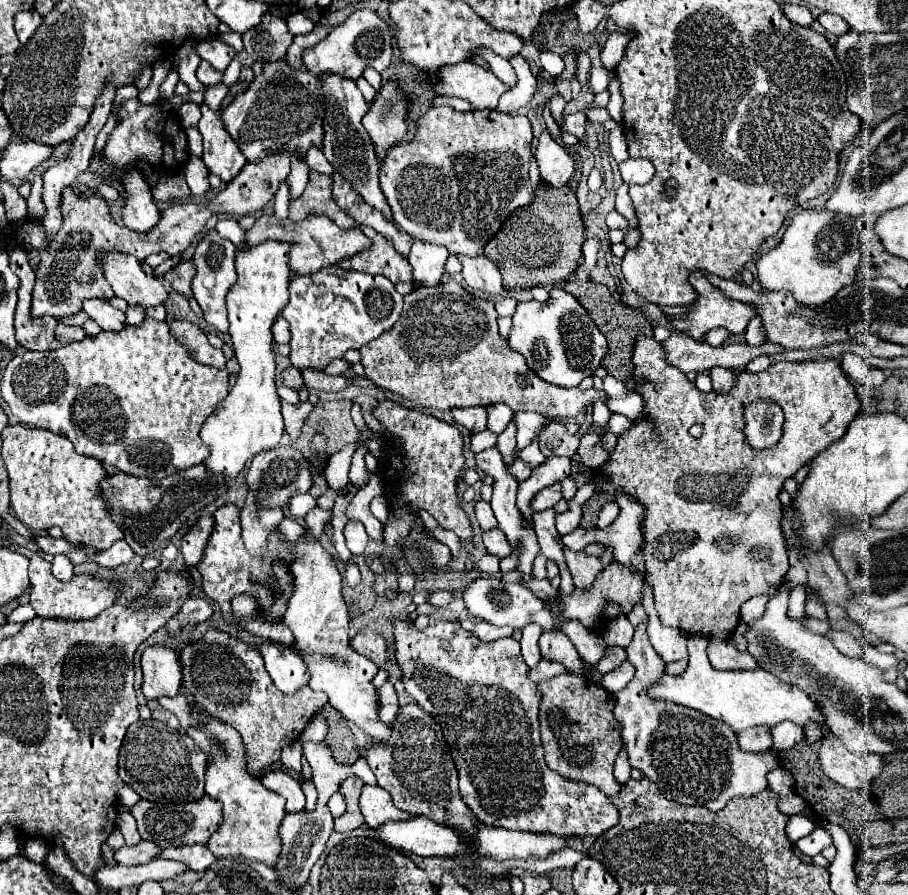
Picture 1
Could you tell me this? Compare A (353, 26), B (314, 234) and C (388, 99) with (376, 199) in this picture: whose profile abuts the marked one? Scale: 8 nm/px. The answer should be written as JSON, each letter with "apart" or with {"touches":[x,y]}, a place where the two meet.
{"A":{"touches":[339,76]},"B":"apart","C":{"touches":[369,134]}}

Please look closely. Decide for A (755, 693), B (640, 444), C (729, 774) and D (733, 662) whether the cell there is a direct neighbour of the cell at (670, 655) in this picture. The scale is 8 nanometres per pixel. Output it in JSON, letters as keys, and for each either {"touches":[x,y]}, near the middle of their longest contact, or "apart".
{"A":{"touches":[686,646]},"B":{"touches":[671,626]},"C":{"touches":[653,647]},"D":"apart"}

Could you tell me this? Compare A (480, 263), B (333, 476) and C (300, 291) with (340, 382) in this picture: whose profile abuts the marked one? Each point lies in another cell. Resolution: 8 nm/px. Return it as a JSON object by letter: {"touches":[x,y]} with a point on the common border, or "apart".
{"A":"apart","B":"apart","C":{"touches":[311,368]}}

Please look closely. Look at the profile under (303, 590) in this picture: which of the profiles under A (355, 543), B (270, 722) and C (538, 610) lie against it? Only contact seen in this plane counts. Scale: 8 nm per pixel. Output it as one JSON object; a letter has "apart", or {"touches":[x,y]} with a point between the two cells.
{"A":"apart","B":{"touches":[320,691]},"C":"apart"}

